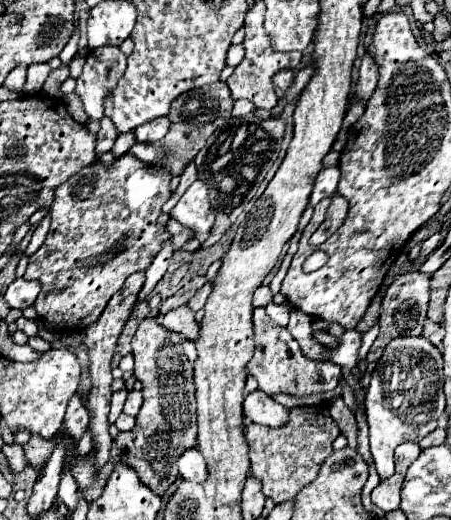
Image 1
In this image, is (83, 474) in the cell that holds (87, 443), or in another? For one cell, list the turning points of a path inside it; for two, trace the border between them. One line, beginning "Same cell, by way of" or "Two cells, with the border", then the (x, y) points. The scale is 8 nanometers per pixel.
Two cells, with the border (77, 444), (79, 458), (83, 458), (84, 456), (92, 454)

